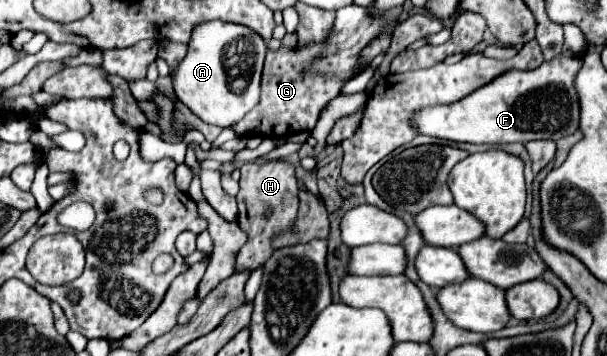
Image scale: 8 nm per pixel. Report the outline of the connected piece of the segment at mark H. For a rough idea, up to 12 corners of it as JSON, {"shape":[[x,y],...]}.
{"shape":[[289,160],[243,164],[237,272],[273,254],[299,212]]}

